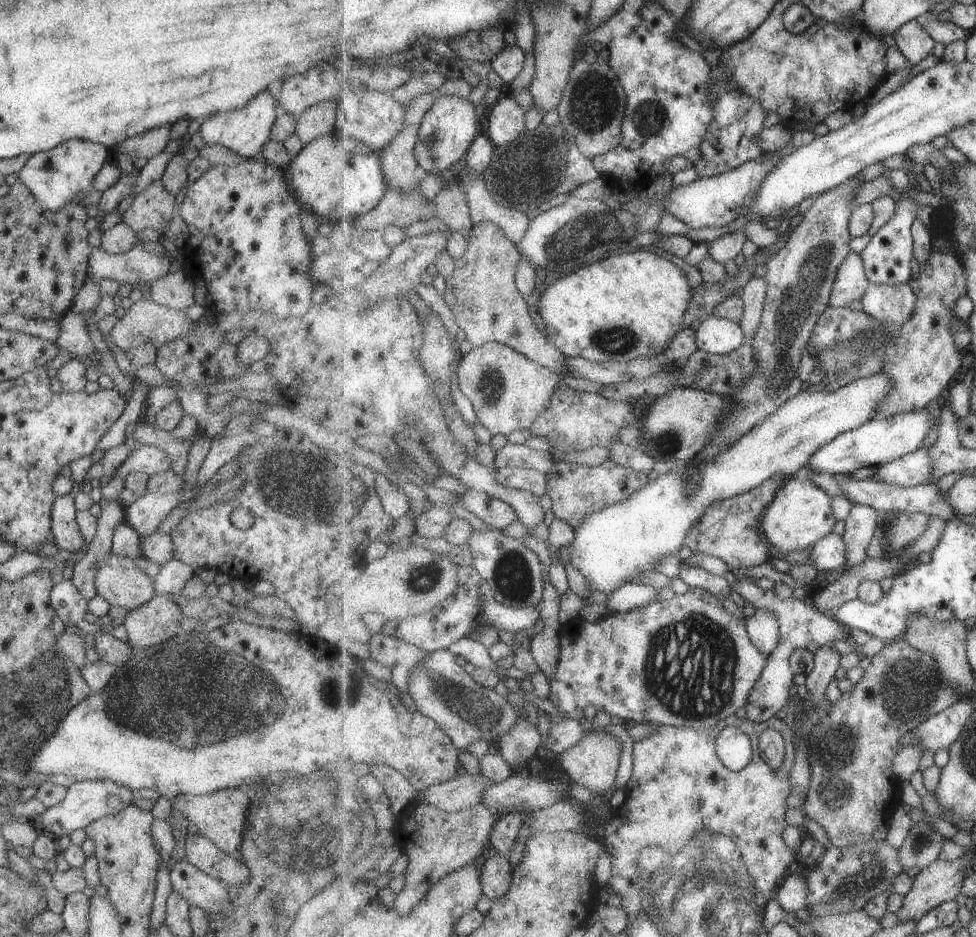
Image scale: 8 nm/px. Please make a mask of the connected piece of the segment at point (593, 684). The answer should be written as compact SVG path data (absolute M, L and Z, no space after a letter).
M690 587L689 591L684 595L674 595L670 600L658 600L650 606L638 608L631 612L622 612L622 614L608 615L600 622L588 622L588 620L578 617L578 620L570 622L566 626L566 630L562 630L562 646L564 646L564 654L560 660L558 674L554 676L556 682L551 682L553 685L551 700L560 706L560 710L566 714L565 719L576 719L580 721L586 718L586 706L590 704L596 706L597 710L609 713L617 721L621 721L627 726L633 724L652 724L655 726L673 725L678 727L690 727L695 730L712 729L720 722L735 716L742 710L742 707L747 707L751 698L752 690L755 690L756 684L760 681L767 670L769 664L769 656L764 652L760 652L760 648L756 646L749 634L748 618L740 618L736 614L732 614L730 610L726 610L724 606L718 602L719 597L704 588Z

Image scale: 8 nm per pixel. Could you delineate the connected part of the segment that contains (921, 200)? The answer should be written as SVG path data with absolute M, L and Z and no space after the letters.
M912 188L910 192L906 192L903 200L898 202L898 212L896 216L890 220L890 223L874 236L874 240L866 251L863 253L866 272L870 278L871 284L886 284L896 286L898 284L906 284L912 280L914 276L914 234L912 234L912 226L918 220L918 214L924 206L930 206L934 209L954 206L954 200L944 198L942 195L936 195L930 192L923 192L918 188Z

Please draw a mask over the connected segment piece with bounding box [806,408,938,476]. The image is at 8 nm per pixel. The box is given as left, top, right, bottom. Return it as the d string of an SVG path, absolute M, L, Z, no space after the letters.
M928 408L898 414L894 417L878 418L877 416L870 422L866 422L861 428L844 432L830 444L826 444L822 450L818 450L810 458L806 468L812 472L830 472L836 476L838 474L850 475L861 468L885 466L922 449L924 440L930 436L936 423L938 422L934 420L934 416Z

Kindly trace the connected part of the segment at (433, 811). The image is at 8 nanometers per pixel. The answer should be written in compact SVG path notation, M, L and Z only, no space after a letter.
M420 802L411 805L398 818L395 827L395 842L409 857L409 867L405 873L407 883L395 900L398 912L408 916L440 880L468 864L476 863L478 858L482 859L483 852L492 843L496 824L502 816L504 812L491 810L484 803L452 813L442 812L440 808Z

